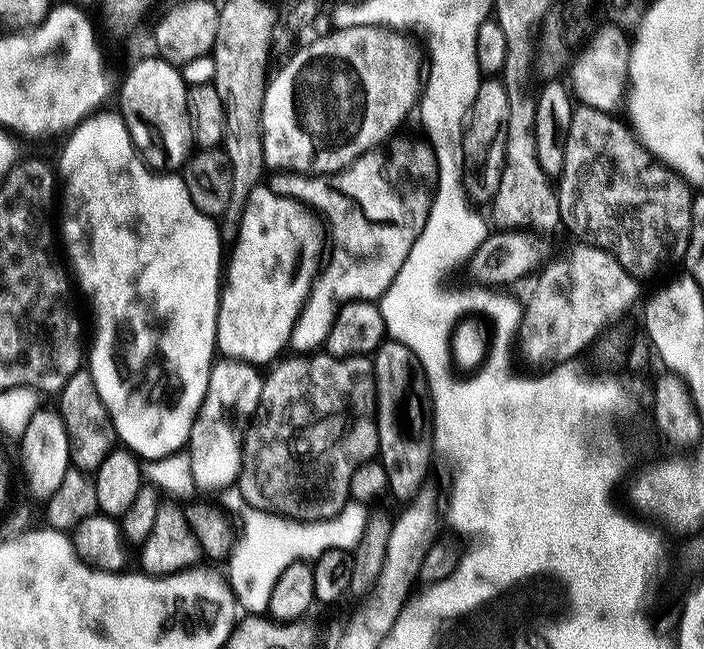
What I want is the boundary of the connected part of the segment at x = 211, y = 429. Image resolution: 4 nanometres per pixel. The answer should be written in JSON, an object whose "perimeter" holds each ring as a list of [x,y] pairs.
{"perimeter":[[[227,358],[217,359],[213,363],[204,401],[192,424],[186,445],[197,489],[205,488],[208,492],[215,488],[223,490],[233,487],[239,481],[244,457],[242,429],[256,413],[256,402],[262,394],[263,385],[264,376],[255,364]]]}

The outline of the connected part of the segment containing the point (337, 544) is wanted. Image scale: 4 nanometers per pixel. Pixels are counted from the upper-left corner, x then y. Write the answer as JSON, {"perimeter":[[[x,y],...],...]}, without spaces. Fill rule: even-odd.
{"perimeter":[[[360,502],[345,504],[343,510],[330,520],[291,520],[250,507],[245,507],[243,511],[236,543],[226,560],[226,579],[236,595],[237,605],[248,614],[267,613],[274,582],[278,582],[278,577],[282,575],[282,570],[286,570],[286,566],[315,562],[326,550],[341,548],[351,552],[356,548],[369,513],[369,509]]]}

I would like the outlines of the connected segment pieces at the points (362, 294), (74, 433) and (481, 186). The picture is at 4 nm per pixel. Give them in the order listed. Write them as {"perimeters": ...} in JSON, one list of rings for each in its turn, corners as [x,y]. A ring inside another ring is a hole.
{"perimeters":[[[[399,136],[389,139],[383,150],[362,154],[341,172],[326,176],[305,176],[299,172],[280,170],[267,177],[267,187],[276,195],[293,197],[301,204],[316,209],[322,216],[324,212],[323,219],[326,224],[328,219],[331,243],[332,240],[336,243],[332,248],[332,261],[323,265],[322,271],[312,283],[308,301],[296,319],[290,341],[293,353],[312,354],[327,345],[330,326],[341,304],[349,304],[351,300],[379,301],[390,282],[394,282],[398,270],[402,270],[402,262],[406,262],[406,254],[410,254],[414,238],[418,238],[418,234],[422,234],[422,226],[426,226],[428,211],[434,199],[432,191],[438,188],[436,152],[427,139],[415,140],[412,136]]],[[[87,370],[74,373],[58,394],[58,400],[58,411],[68,435],[68,459],[71,467],[89,474],[95,473],[96,468],[102,466],[102,462],[106,462],[106,458],[117,447],[118,437],[110,414],[98,394],[98,386],[94,386],[92,373]]],[[[496,78],[481,79],[478,94],[474,94],[474,102],[468,111],[468,119],[464,125],[464,196],[473,205],[491,205],[498,194],[498,182],[502,182],[502,166],[506,154],[506,126],[510,122],[510,101],[506,98],[503,83]]]]}

